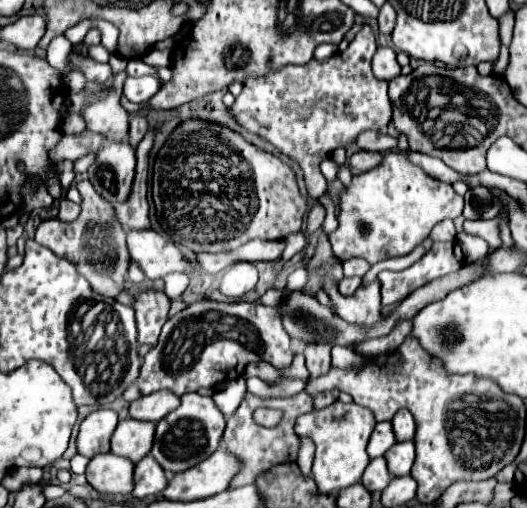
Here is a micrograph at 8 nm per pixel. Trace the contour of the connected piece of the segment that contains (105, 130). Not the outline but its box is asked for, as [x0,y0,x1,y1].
[84,73,130,141]

